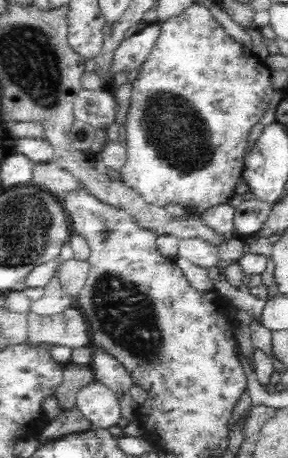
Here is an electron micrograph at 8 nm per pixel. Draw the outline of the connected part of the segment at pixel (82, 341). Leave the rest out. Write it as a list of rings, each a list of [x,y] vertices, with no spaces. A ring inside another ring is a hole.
[[[67,308],[61,314],[43,317],[32,309],[27,313],[28,337],[26,344],[40,347],[43,344],[83,348],[92,346],[90,326],[80,310]]]

